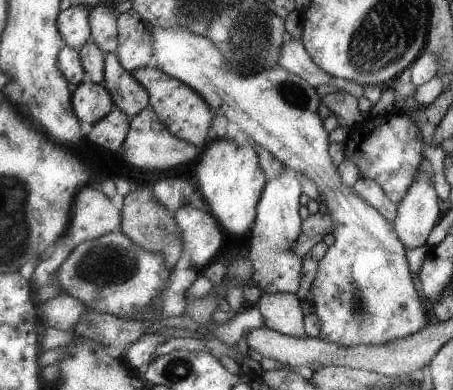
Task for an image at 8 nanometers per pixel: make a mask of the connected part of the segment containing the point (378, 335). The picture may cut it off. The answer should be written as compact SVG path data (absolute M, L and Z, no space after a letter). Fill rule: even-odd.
M152 25L151 41L156 68L195 89L212 107L212 112L237 124L253 138L255 144L271 152L288 170L295 170L316 182L319 194L326 196L327 210L334 221L331 233L335 236L335 243L329 246L324 258L319 260L319 269L311 284L314 312L322 321L318 337L345 347L379 345L404 338L426 327L426 314L416 294L412 274L408 270L403 241L399 239L398 233L394 232L392 224L382 218L380 212L376 212L374 207L368 206L353 190L342 186L340 182L340 174L328 154L328 134L316 112L321 98L318 98L314 87L278 63L261 68L255 73L243 73L227 63L224 52L208 37L195 35L182 27L162 28Z

